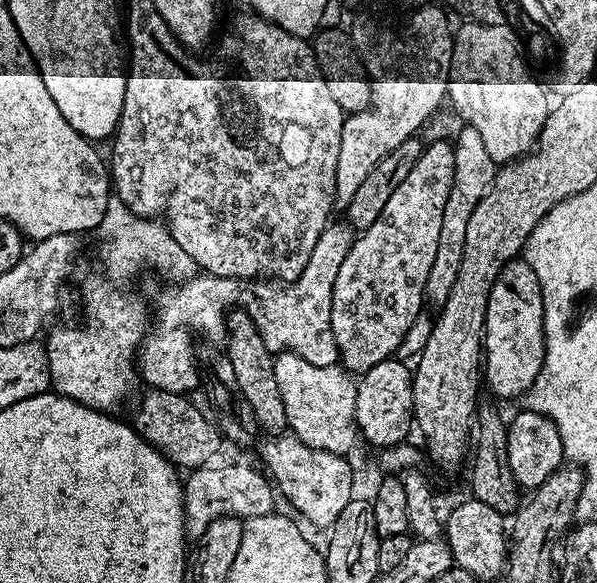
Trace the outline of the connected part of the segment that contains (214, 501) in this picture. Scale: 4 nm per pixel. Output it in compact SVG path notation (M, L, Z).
M209 464L193 469L189 473L192 475L183 479L184 532L189 539L201 538L208 525L219 518L264 520L273 513L275 506L272 505L275 504L277 495L274 493L273 483L259 469L256 471L250 466L216 465Z

